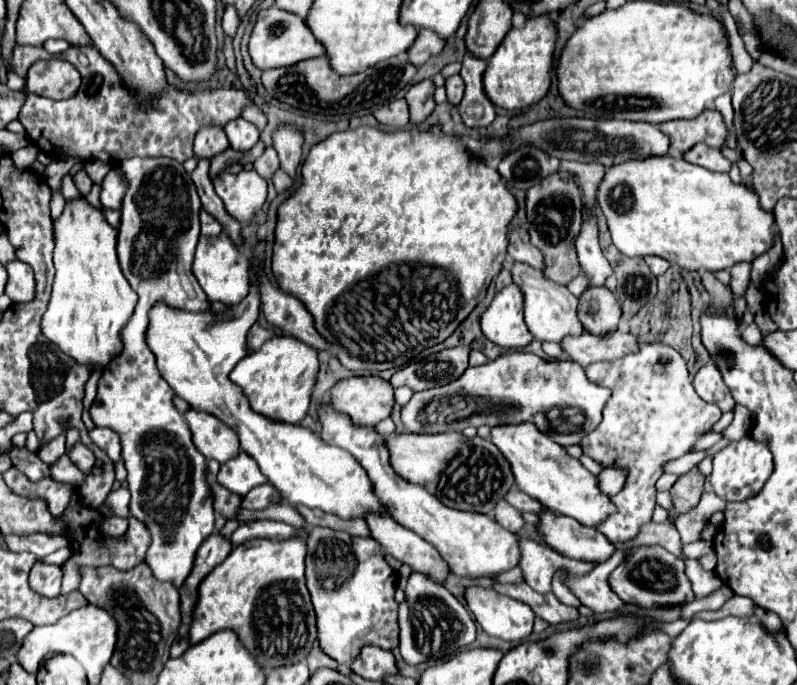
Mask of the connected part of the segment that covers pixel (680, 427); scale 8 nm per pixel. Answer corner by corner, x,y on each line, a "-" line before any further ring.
640,343
636,353
616,361
600,361
586,367
590,381
608,387
612,399
604,407
602,423
582,441
582,453
598,461
604,469
624,469
626,483
618,495
610,497
616,513
608,515
596,529
612,543
634,539
644,523
652,519
656,507
656,481
664,465
690,453
696,441
706,435
722,417
722,411
700,399
692,387
688,365
678,351
666,343

